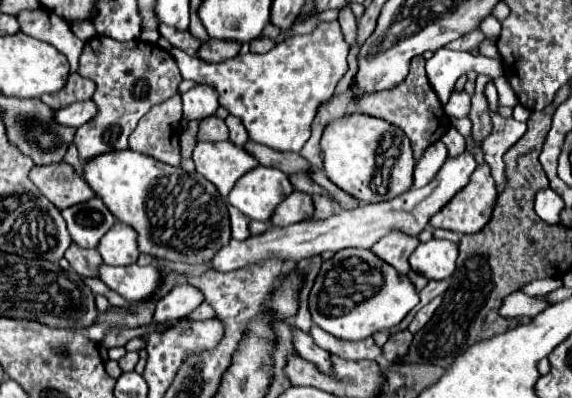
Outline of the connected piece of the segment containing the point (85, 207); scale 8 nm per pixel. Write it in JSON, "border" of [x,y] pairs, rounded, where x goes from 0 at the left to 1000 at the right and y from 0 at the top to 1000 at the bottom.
{"border":[[[177,497],[114,523],[110,548],[117,558],[124,598],[145,623],[170,623],[173,603],[201,563],[201,543],[191,533]]]}

